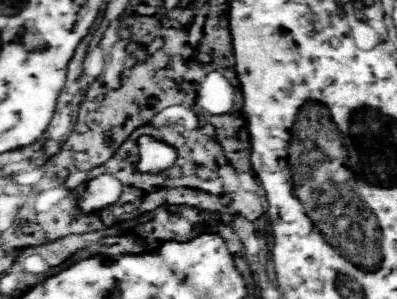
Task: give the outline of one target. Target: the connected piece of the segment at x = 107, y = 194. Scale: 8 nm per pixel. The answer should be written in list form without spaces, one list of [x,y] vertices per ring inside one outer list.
[[[103,174],[87,184],[83,196],[79,198],[79,208],[81,212],[89,214],[99,208],[115,204],[119,196],[121,196],[121,182],[111,174]]]

